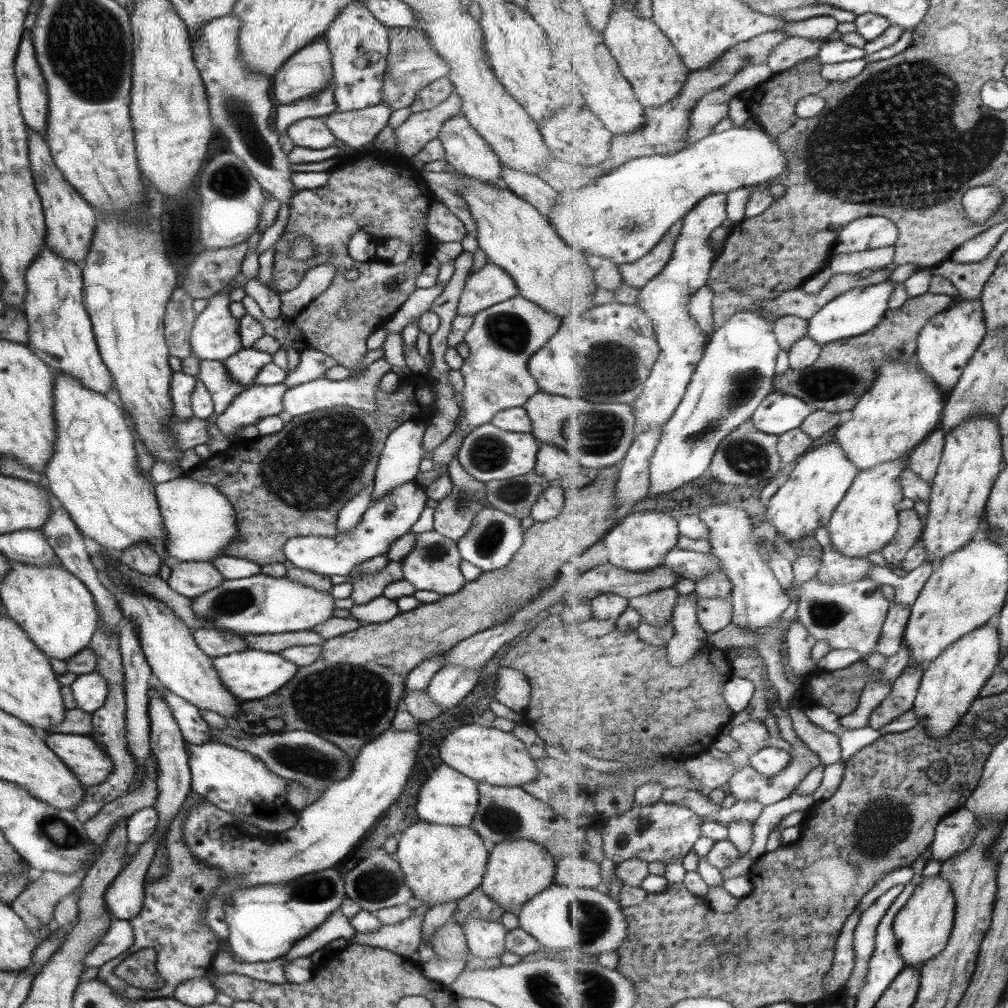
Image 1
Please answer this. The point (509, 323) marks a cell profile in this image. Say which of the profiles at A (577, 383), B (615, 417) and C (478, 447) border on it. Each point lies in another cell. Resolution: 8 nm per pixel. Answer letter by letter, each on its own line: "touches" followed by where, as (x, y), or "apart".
A: touches (533, 352)
B: touches (528, 397)
C: touches (468, 433)

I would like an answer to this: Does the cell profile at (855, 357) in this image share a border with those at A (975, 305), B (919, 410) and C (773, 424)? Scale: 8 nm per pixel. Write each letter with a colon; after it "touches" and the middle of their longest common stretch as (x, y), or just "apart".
A: touches (928, 322)
B: touches (877, 377)
C: touches (796, 397)

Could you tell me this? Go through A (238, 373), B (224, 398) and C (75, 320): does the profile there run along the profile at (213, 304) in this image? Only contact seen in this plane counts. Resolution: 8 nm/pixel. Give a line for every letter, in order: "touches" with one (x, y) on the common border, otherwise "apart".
A: touches (231, 354)
B: touches (210, 361)
C: apart

